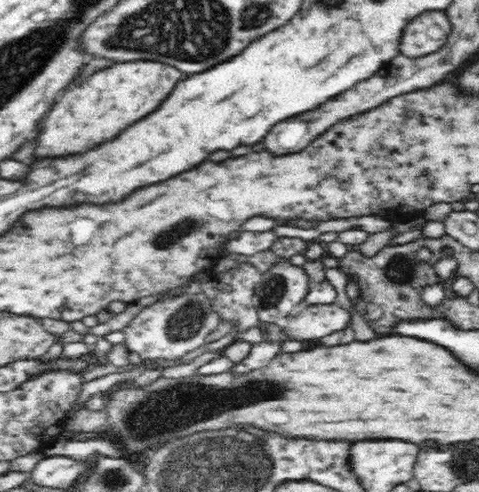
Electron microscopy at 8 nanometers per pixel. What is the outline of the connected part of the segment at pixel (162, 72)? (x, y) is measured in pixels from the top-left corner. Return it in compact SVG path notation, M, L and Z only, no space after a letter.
M155 61L117 63L115 67L93 73L83 83L79 83L77 89L67 91L59 105L49 111L49 117L45 117L41 123L33 159L41 161L49 157L81 155L95 149L97 145L113 141L121 131L157 111L171 95L175 85L183 79L187 79L185 73Z

